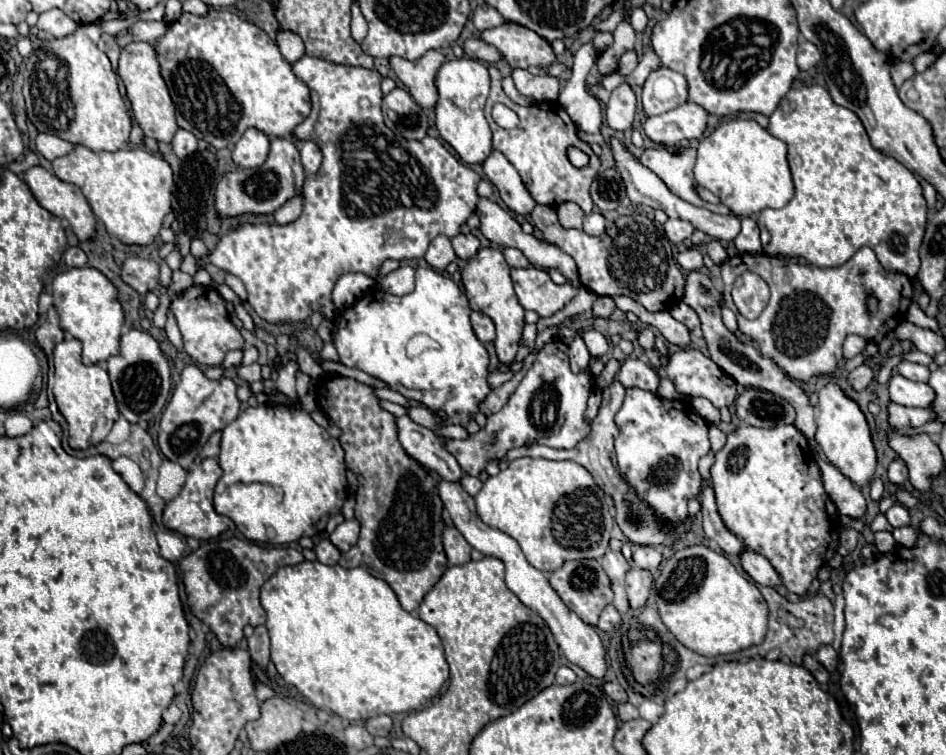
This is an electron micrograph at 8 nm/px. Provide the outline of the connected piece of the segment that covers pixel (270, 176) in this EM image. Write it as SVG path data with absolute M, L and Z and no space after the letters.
M278 137L270 141L270 155L262 167L256 169L238 169L226 173L216 187L216 211L222 217L234 217L242 213L274 213L278 207L286 203L286 199L302 193L304 185L304 169L300 163L300 155L296 145L290 139Z

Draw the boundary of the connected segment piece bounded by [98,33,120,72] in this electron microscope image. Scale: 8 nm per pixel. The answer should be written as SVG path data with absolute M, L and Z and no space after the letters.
M103 33L98 41L98 48L106 53L111 62L112 68L117 72L120 48L117 44L116 38L113 35Z

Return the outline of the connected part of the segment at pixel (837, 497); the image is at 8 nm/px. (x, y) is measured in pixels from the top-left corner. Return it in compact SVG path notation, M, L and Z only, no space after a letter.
M814 453L816 463L822 473L822 483L834 505L838 507L840 515L850 515L854 519L864 517L866 513L866 499L864 495L836 469L832 467L826 459L820 459L818 453Z

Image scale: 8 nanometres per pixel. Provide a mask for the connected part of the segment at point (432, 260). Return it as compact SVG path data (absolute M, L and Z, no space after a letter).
M444 235L436 237L436 239L430 243L424 259L426 259L428 265L434 267L436 271L444 271L444 269L448 267L448 263L456 261L456 253L454 253L454 249L452 249L452 245L450 245L450 239L444 237Z

